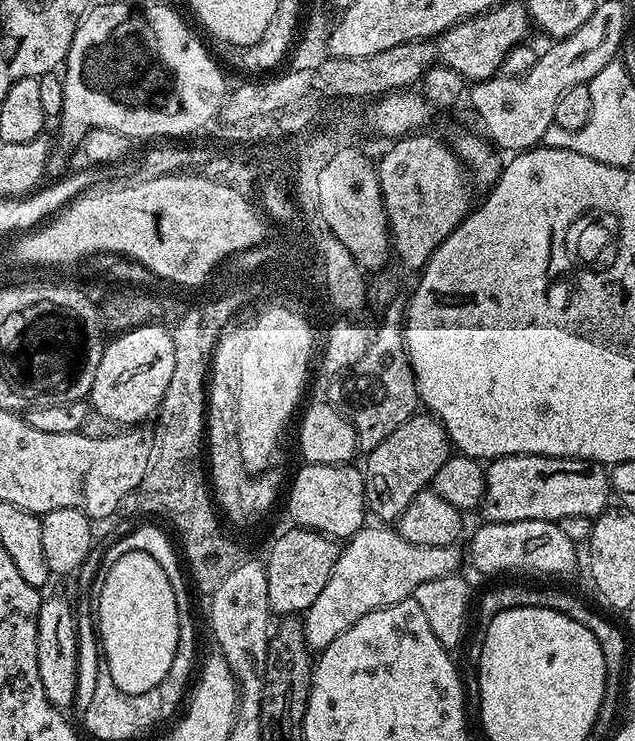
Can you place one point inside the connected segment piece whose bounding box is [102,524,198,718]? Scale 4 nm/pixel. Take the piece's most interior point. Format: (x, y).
(148, 539)

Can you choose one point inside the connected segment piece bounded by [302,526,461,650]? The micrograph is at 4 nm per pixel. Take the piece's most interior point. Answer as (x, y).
(376, 567)

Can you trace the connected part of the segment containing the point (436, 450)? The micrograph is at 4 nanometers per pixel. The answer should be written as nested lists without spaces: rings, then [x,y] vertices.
[[[417,414],[402,422],[402,426],[398,426],[398,430],[390,434],[390,438],[386,438],[374,451],[367,453],[365,460],[368,461],[362,464],[367,511],[371,515],[373,512],[380,522],[399,521],[406,506],[410,506],[417,494],[431,485],[434,474],[442,470],[453,452],[452,441],[448,439],[446,430],[435,415]]]

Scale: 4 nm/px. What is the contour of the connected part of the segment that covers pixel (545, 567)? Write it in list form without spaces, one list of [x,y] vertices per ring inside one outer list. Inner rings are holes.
[[[523,520],[501,524],[484,522],[481,525],[468,544],[468,552],[472,555],[473,566],[488,576],[494,575],[495,572],[512,572],[515,568],[520,572],[549,572],[552,576],[560,576],[576,564],[577,545],[572,544],[566,534],[562,534],[559,523],[550,520]]]

